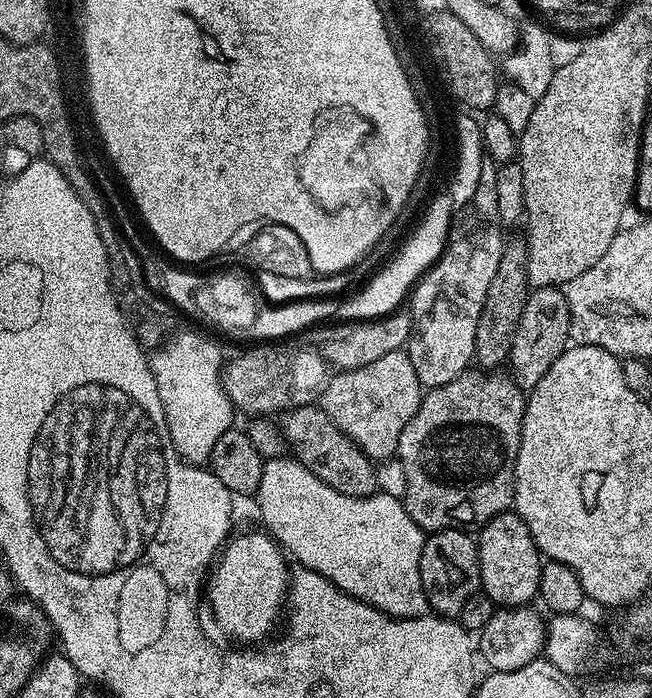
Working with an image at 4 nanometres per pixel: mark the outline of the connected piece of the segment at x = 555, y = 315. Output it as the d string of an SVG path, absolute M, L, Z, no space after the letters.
M559 287L532 288L528 301L522 310L522 318L518 318L518 330L514 330L512 349L507 363L512 364L511 379L522 390L531 390L542 382L546 370L554 366L554 362L563 354L570 344L570 314L568 313L568 297Z

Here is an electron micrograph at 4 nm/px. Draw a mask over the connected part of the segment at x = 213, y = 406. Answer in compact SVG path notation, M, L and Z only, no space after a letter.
M179 332L151 353L150 363L176 453L187 463L204 466L212 459L214 442L233 427L234 409L224 393L219 346L196 332Z

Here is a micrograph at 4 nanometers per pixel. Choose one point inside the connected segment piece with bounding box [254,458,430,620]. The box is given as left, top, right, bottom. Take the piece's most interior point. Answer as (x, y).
(368, 546)

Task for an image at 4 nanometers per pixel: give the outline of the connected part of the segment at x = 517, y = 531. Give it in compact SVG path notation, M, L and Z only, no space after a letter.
M509 510L486 522L479 532L480 588L497 606L519 608L531 605L540 591L542 553L522 518Z

